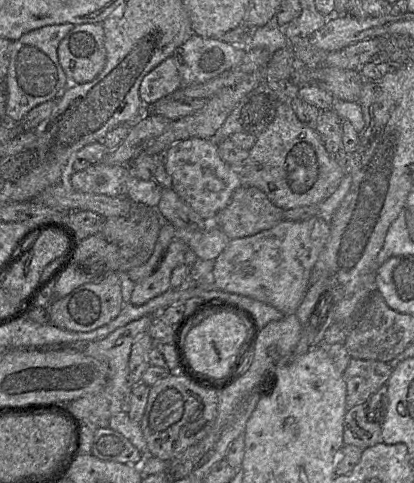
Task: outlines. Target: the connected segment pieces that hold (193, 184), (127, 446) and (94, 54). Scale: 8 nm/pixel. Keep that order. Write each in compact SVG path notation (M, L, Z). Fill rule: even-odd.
M190 138L184 141L180 141L171 147L169 147L164 153L164 167L166 173L171 177L172 189L173 191L186 203L188 204L202 219L207 222L212 222L219 211L224 209L229 203L233 192L242 185L238 169L232 168L227 165L218 154L218 144L212 139L202 139L202 138Z
M97 428L94 433L91 455L100 460L140 466L142 453L120 433L110 428Z
M74 25L58 46L58 58L70 84L92 81L106 62L103 25Z

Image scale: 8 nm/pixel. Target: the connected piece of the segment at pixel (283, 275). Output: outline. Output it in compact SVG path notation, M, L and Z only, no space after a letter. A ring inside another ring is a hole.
M315 215L303 221L282 220L255 235L229 240L214 261L214 285L221 291L273 306L284 315L295 314L310 285L311 272L329 235L329 224Z

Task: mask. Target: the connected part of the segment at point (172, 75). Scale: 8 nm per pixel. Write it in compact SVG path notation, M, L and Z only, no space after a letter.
M169 57L153 68L140 85L140 97L146 106L177 91L182 80L174 57Z

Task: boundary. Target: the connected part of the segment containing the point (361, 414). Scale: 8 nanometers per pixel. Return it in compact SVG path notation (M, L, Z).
M368 401L347 409L344 419L345 445L366 449L382 442L382 423L367 415Z

